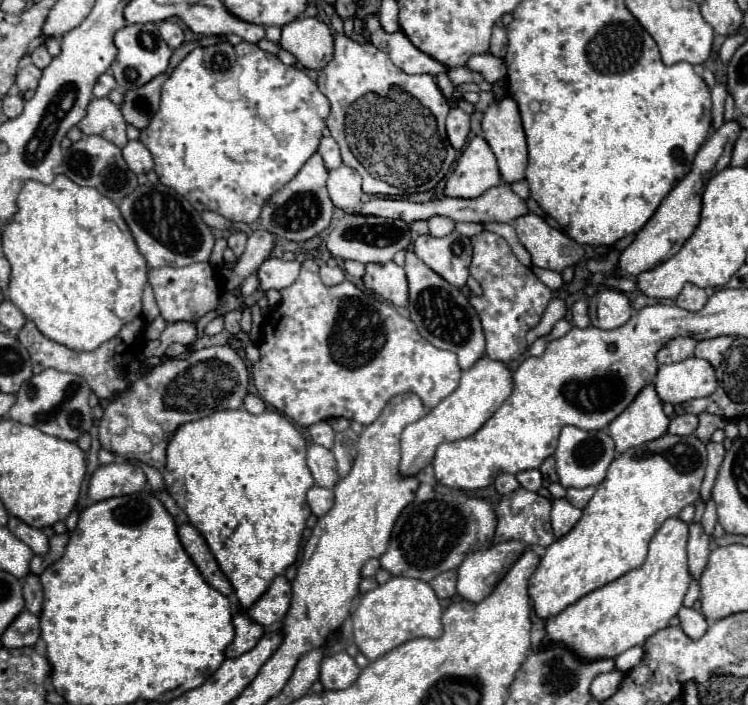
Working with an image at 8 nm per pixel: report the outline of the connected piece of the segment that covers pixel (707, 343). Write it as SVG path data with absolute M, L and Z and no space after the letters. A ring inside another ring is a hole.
M728 335L698 341L694 357L702 357L702 359L710 361L714 367L718 367L722 357L724 357L724 353L726 353L726 349L730 347L730 343L732 343L732 337L728 337Z

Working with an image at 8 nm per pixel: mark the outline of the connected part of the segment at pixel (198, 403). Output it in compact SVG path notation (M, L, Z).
M206 347L206 349L198 349L198 351L192 351L190 353L190 357L186 357L186 359L162 359L158 365L154 365L152 369L148 369L148 373L142 377L142 379L138 379L136 383L132 383L128 389L126 389L126 393L124 395L120 395L118 399L114 399L114 401L110 401L110 405L104 409L104 417L100 419L100 443L102 443L102 447L104 449L112 451L112 437L116 435L116 433L124 433L128 427L132 429L132 431L136 431L136 433L142 433L142 435L148 435L150 439L152 439L152 443L154 443L154 449L150 451L150 453L146 453L146 455L118 455L118 453L114 453L117 456L123 457L126 460L137 459L140 461L144 461L144 463L148 463L148 465L152 465L152 467L156 467L158 471L164 471L164 465L166 465L166 445L170 443L170 439L172 439L172 435L178 431L178 427L182 427L182 425L186 425L186 423L190 423L190 421L198 421L198 419L202 419L202 417L208 417L210 413L216 413L216 411L222 411L222 409L240 409L242 407L242 403L244 403L244 397L246 397L246 393L248 393L248 369L246 369L246 363L244 363L244 359L232 349L232 347Z

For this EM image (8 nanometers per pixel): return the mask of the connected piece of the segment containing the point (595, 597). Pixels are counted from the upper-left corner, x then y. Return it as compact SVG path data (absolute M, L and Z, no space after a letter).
M680 517L666 519L664 525L656 531L656 537L652 537L652 541L650 541L650 549L648 549L648 557L646 557L644 565L628 571L626 575L618 577L616 581L612 581L596 591L590 591L588 595L578 599L574 605L568 605L562 613L550 617L546 623L548 635L546 635L544 643L560 641L566 647L570 647L572 651L576 651L582 659L590 661L590 659L602 659L602 657L618 657L622 651L626 651L634 645L642 645L656 631L668 627L670 619L682 607L684 595L692 581L692 577L688 573L688 559L686 559L688 533L690 533L690 525L686 521L682 521Z

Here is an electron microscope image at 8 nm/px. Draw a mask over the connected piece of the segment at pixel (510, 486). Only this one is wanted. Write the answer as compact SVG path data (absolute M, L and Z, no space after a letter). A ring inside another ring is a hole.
M502 473L502 475L498 475L494 485L496 485L496 491L498 491L498 493L502 493L502 495L512 493L512 491L516 491L516 489L520 487L518 479L516 479L514 475L510 475L510 473Z

